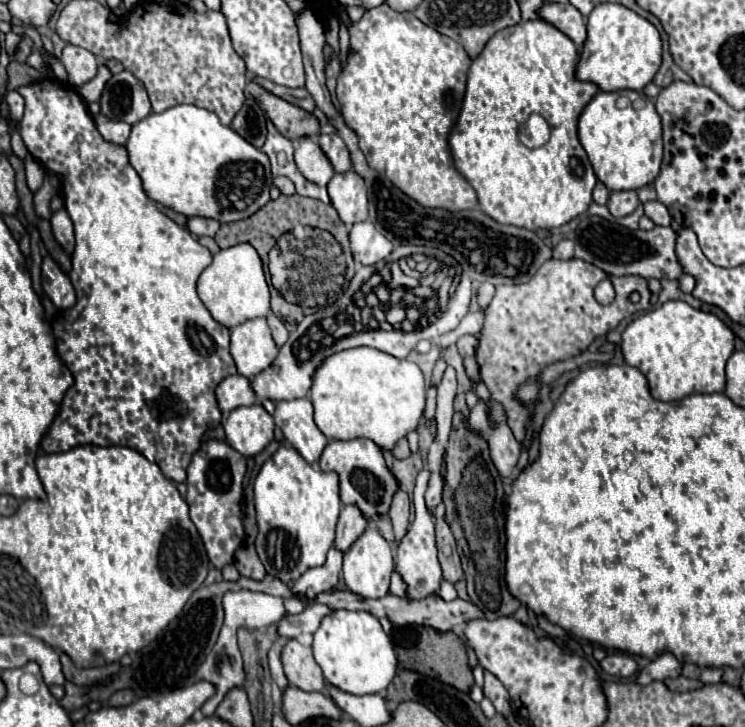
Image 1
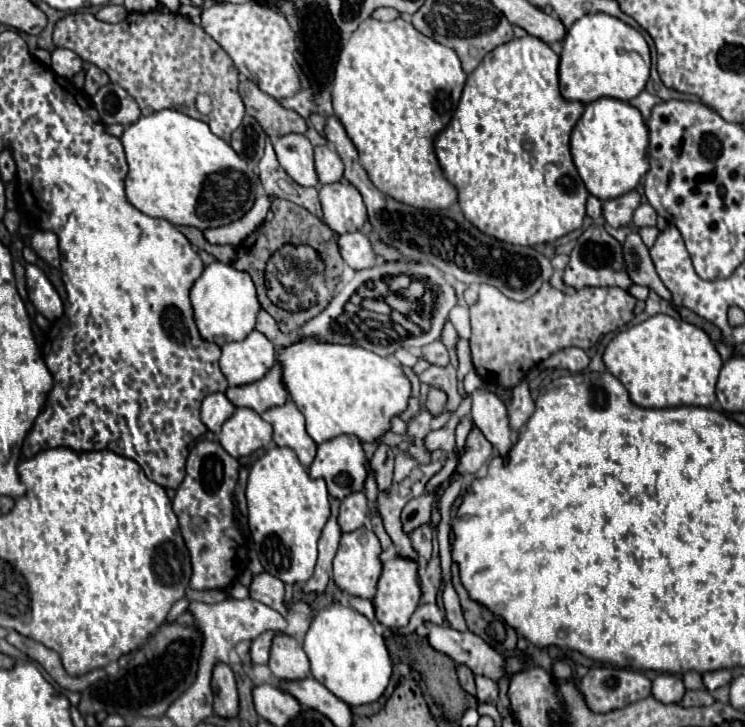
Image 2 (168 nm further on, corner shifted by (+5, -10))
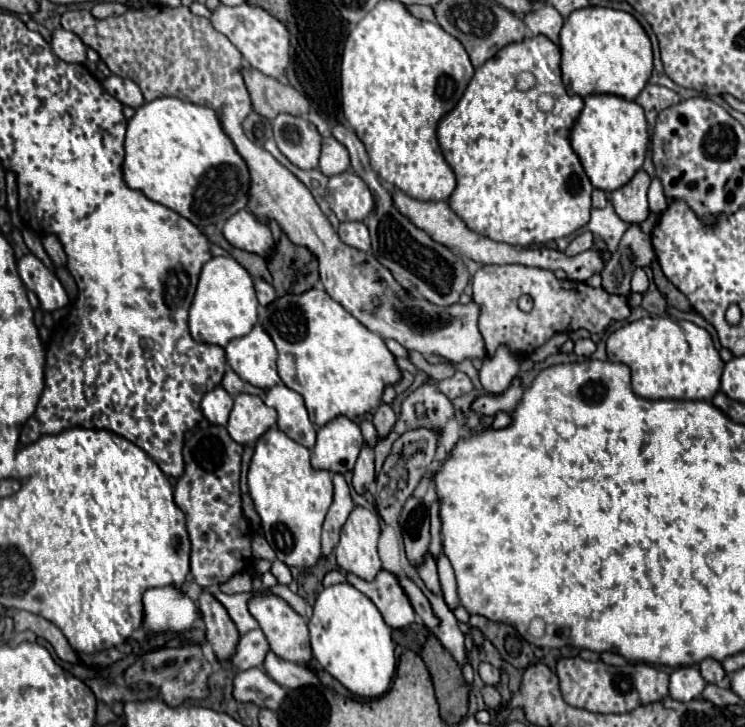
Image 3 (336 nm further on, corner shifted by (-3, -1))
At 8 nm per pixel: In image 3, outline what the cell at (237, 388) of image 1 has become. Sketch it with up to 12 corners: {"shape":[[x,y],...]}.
{"shape":[[215,387],[201,401],[201,411],[213,425],[225,425],[233,397]]}

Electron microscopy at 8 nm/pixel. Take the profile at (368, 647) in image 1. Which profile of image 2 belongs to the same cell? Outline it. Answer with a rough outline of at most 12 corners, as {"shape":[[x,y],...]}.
{"shape":[[341,604],[315,614],[313,678],[349,706],[393,672],[383,636]]}

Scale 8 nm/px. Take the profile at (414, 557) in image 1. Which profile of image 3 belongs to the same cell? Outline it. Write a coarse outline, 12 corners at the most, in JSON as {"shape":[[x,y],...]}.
{"shape":[[379,571],[373,581],[345,573],[381,611],[385,623],[401,629],[415,611],[397,577]]}

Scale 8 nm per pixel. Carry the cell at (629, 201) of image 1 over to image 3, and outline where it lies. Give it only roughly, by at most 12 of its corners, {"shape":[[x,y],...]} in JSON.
{"shape":[[637,171],[611,193],[625,223],[643,223],[651,177]]}

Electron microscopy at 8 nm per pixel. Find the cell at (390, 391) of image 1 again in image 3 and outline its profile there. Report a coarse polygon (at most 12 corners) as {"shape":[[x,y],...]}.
{"shape":[[325,289],[259,323],[319,427],[373,411],[401,371]]}

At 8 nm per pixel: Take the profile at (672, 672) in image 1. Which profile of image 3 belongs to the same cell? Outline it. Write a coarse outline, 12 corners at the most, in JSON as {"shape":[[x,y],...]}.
{"shape":[[697,667],[671,673],[669,695],[675,701],[699,699],[709,683]]}

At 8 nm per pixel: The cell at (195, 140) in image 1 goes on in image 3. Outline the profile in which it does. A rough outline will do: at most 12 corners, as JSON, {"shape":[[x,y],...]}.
{"shape":[[177,97],[127,121],[123,179],[199,229],[247,207],[215,111]]}

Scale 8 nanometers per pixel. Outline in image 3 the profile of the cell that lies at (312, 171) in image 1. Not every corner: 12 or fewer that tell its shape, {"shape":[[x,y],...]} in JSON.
{"shape":[[289,113],[273,119],[279,151],[299,169],[317,167],[321,135]]}

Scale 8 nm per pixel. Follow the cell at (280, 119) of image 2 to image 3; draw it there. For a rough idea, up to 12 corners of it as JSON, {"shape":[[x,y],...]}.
{"shape":[[243,63],[255,113],[307,115],[309,101],[291,85]]}

